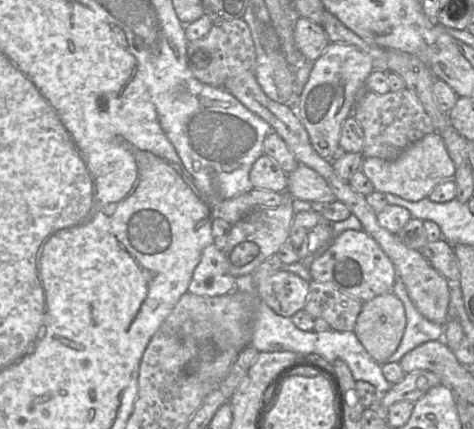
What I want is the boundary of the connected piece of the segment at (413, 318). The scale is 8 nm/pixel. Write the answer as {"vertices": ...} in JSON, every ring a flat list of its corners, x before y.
{"vertices":[[397,275,392,292,402,301,406,314,406,327,397,350,387,362,399,362,402,357,417,346,432,340,441,340,444,325,439,325,423,317,410,300,405,284]]}

